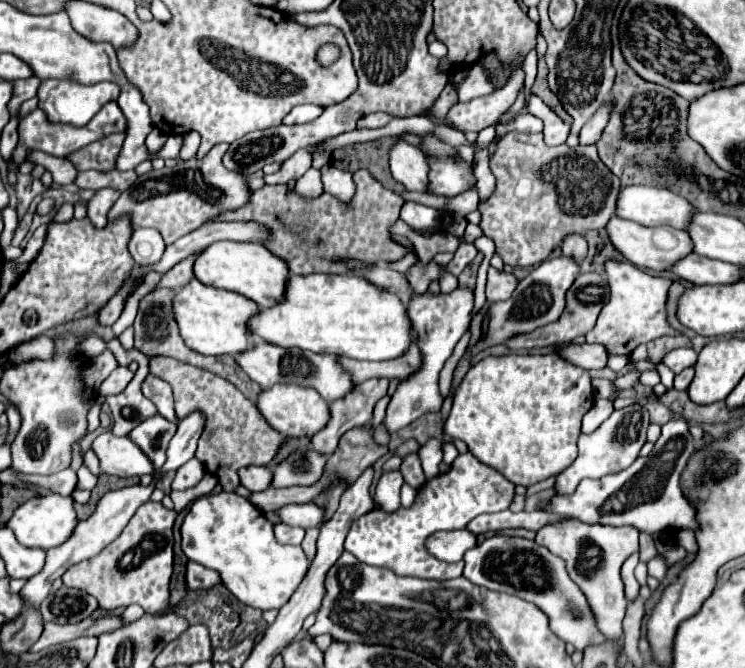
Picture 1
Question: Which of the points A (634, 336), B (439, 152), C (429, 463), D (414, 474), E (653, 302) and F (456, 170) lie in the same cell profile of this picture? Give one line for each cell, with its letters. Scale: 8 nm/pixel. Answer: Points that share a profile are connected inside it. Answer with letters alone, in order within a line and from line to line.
A E
B F
C
D

